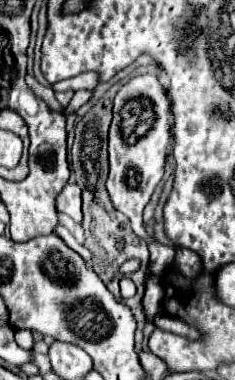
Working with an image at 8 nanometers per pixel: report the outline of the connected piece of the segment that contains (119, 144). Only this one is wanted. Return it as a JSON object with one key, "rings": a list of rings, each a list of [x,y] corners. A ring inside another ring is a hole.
{"rings":[[[155,74],[131,78],[113,100],[113,122],[109,130],[109,178],[107,192],[119,212],[131,220],[133,232],[148,243],[150,252],[149,268],[153,276],[162,276],[173,263],[176,250],[156,242],[147,232],[141,220],[143,208],[149,202],[153,190],[163,178],[167,160],[167,148],[171,140],[169,132],[169,98]],[[153,108],[153,112],[149,112]]]}

